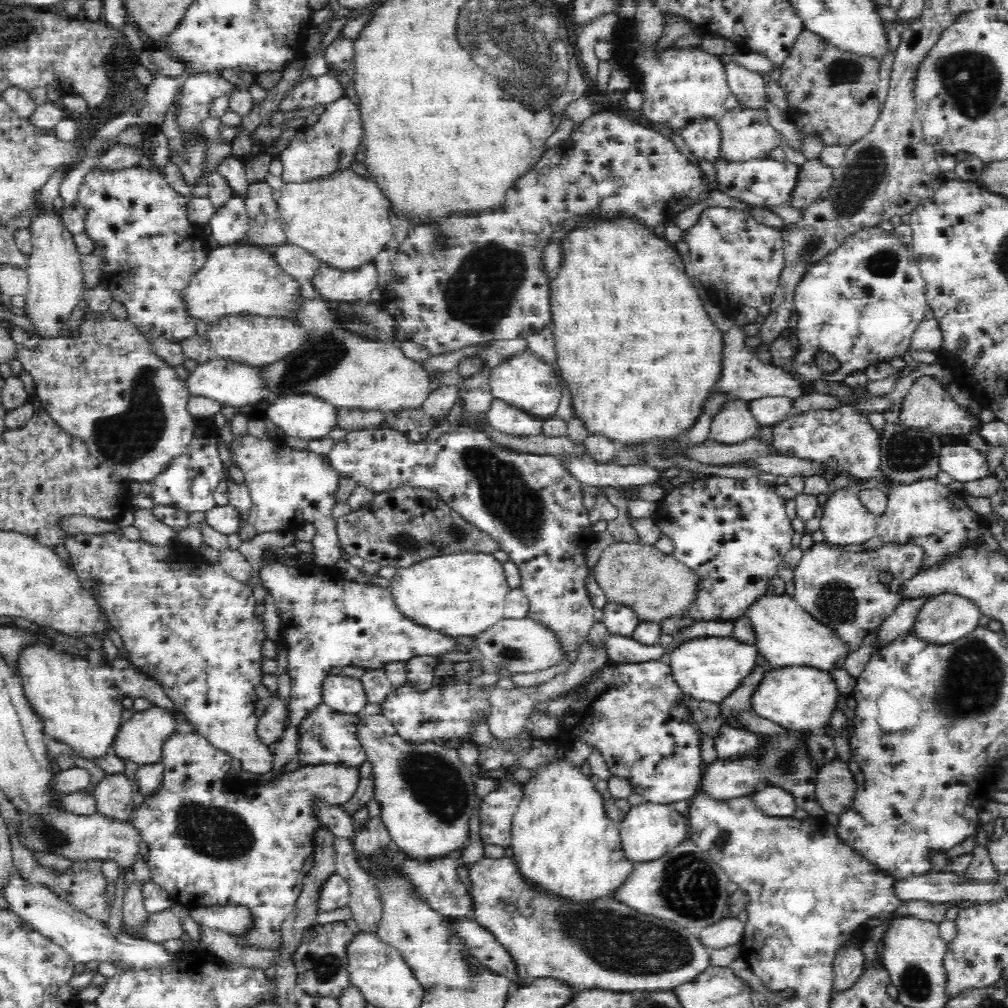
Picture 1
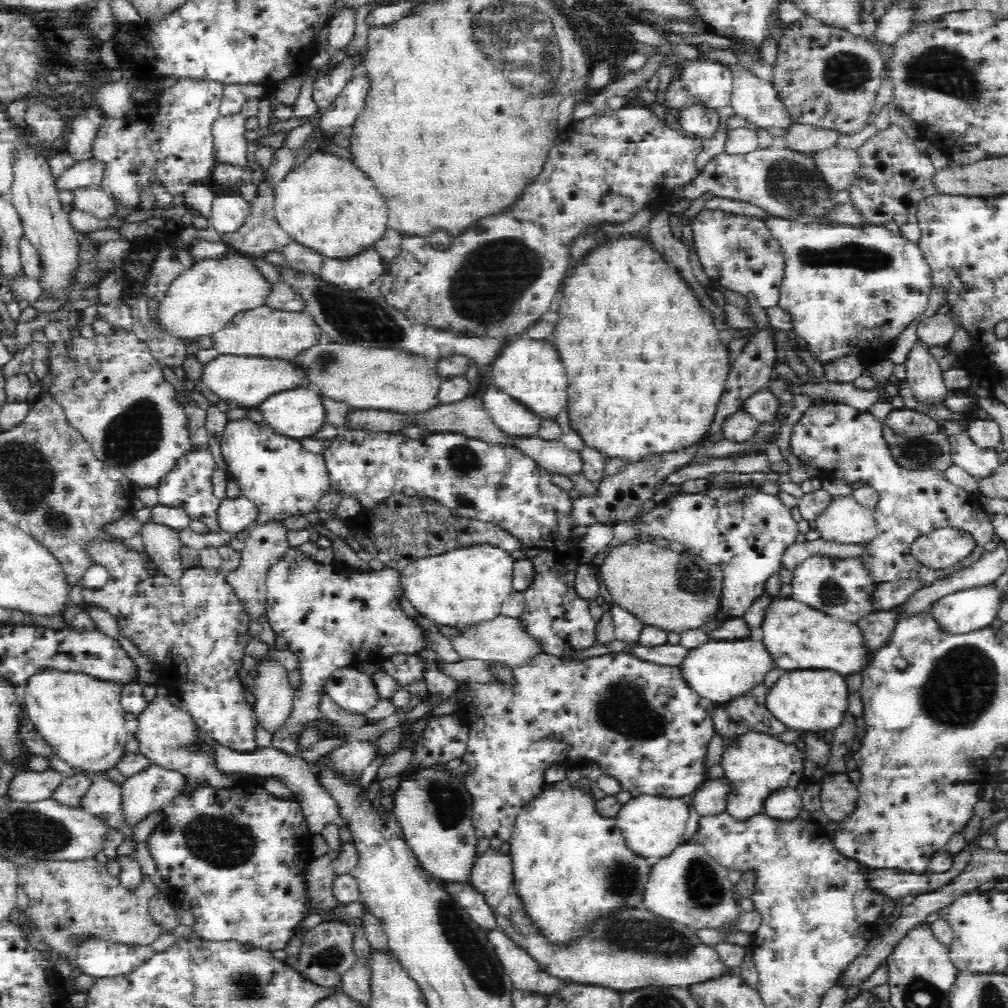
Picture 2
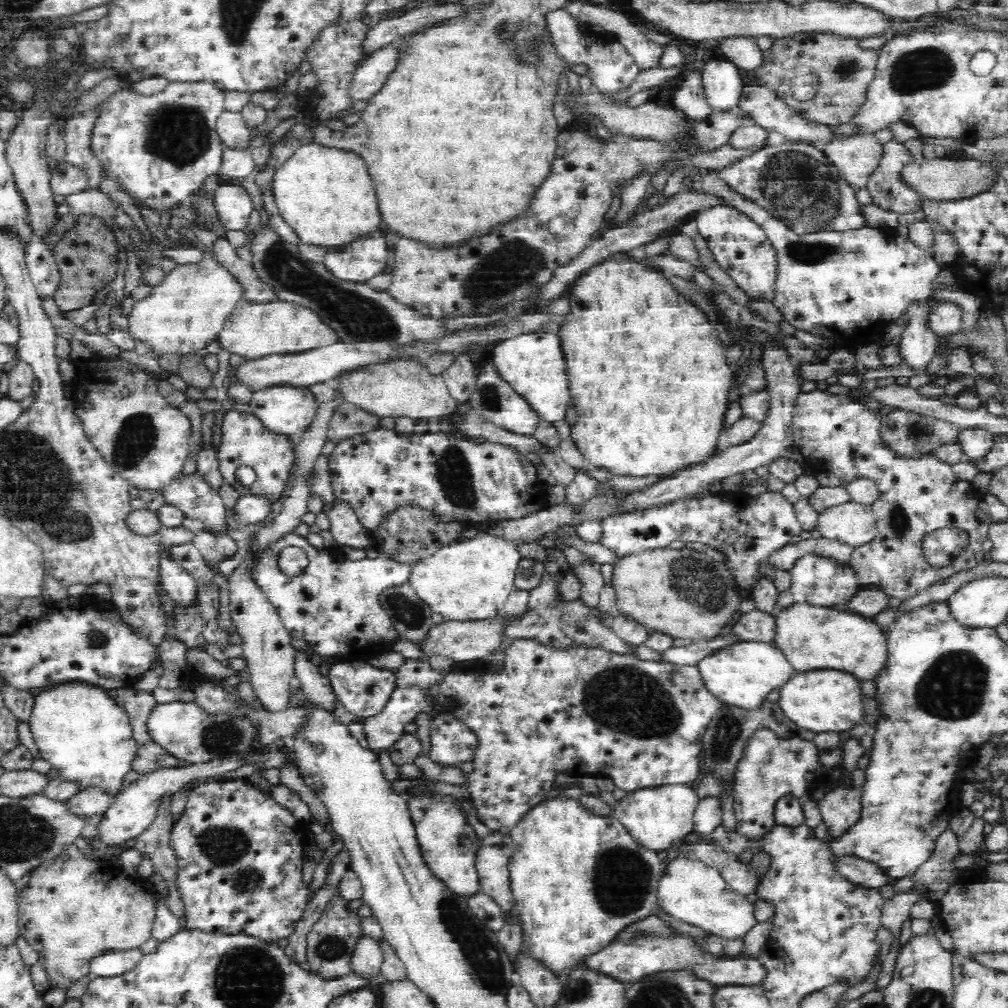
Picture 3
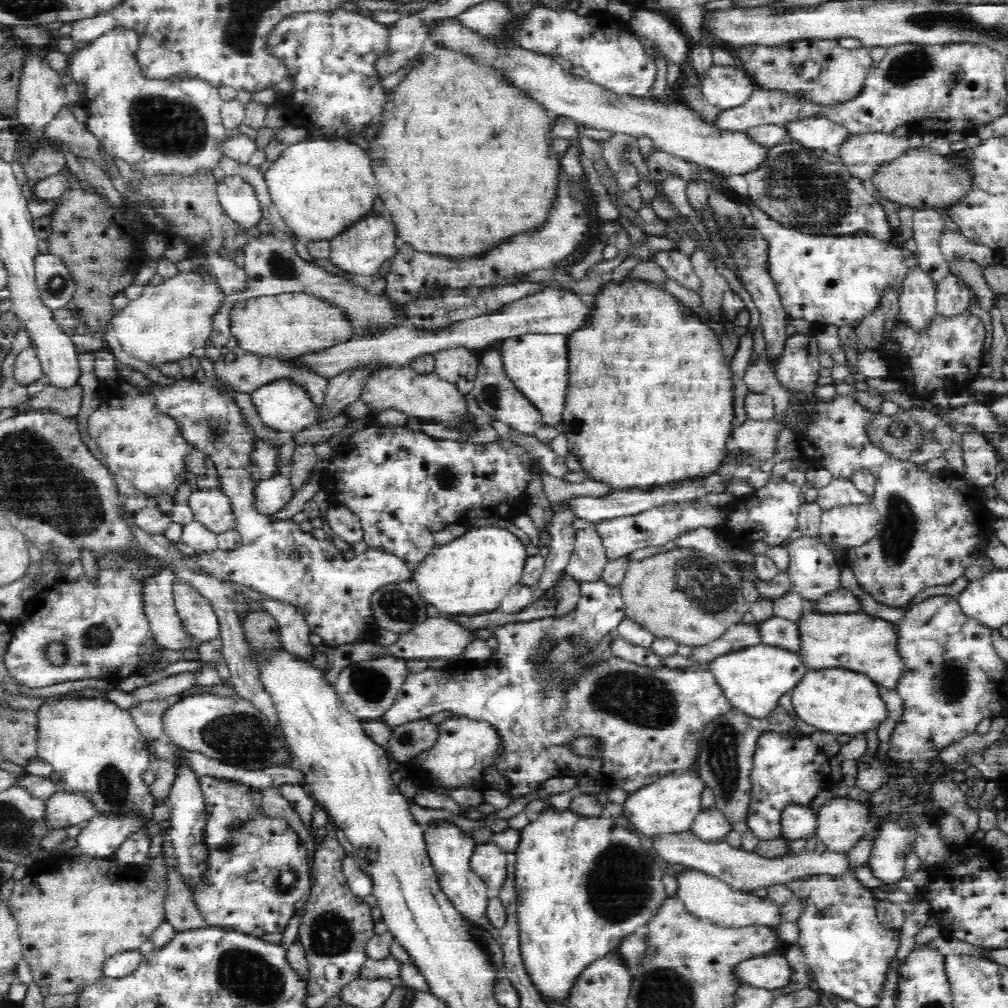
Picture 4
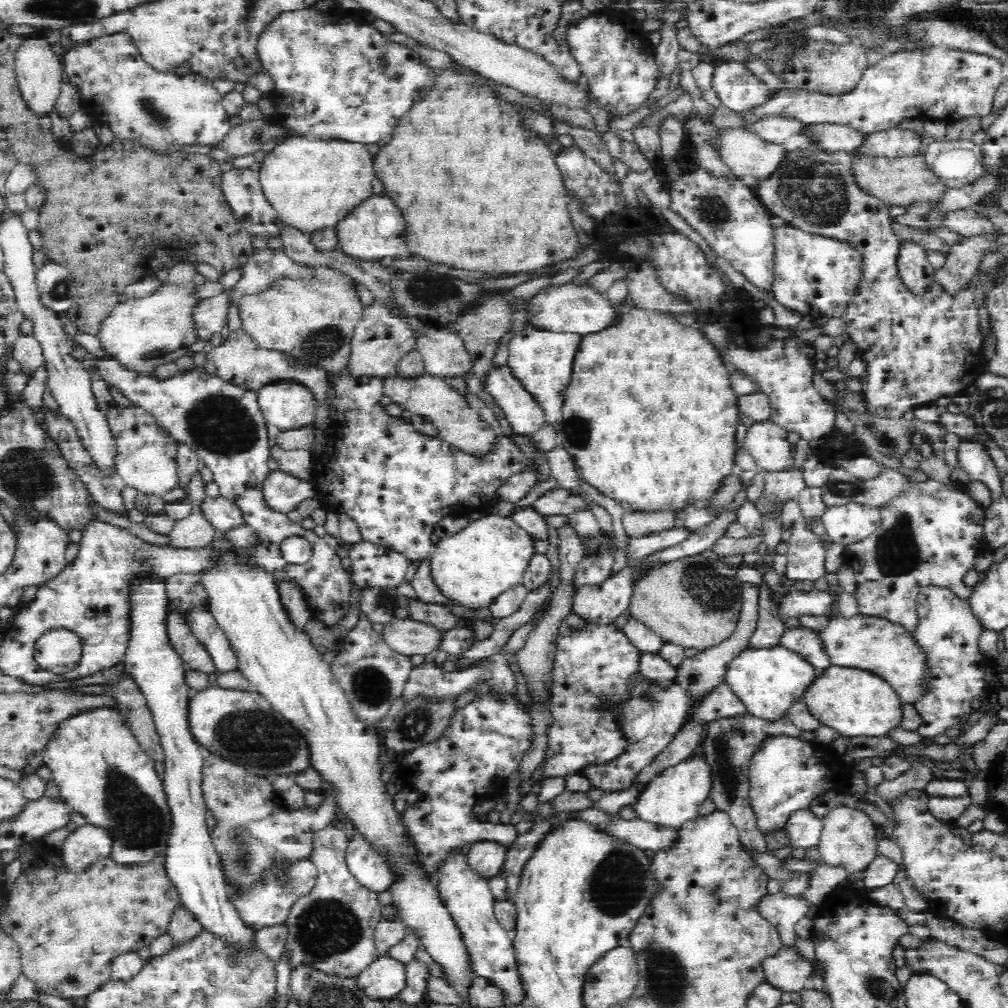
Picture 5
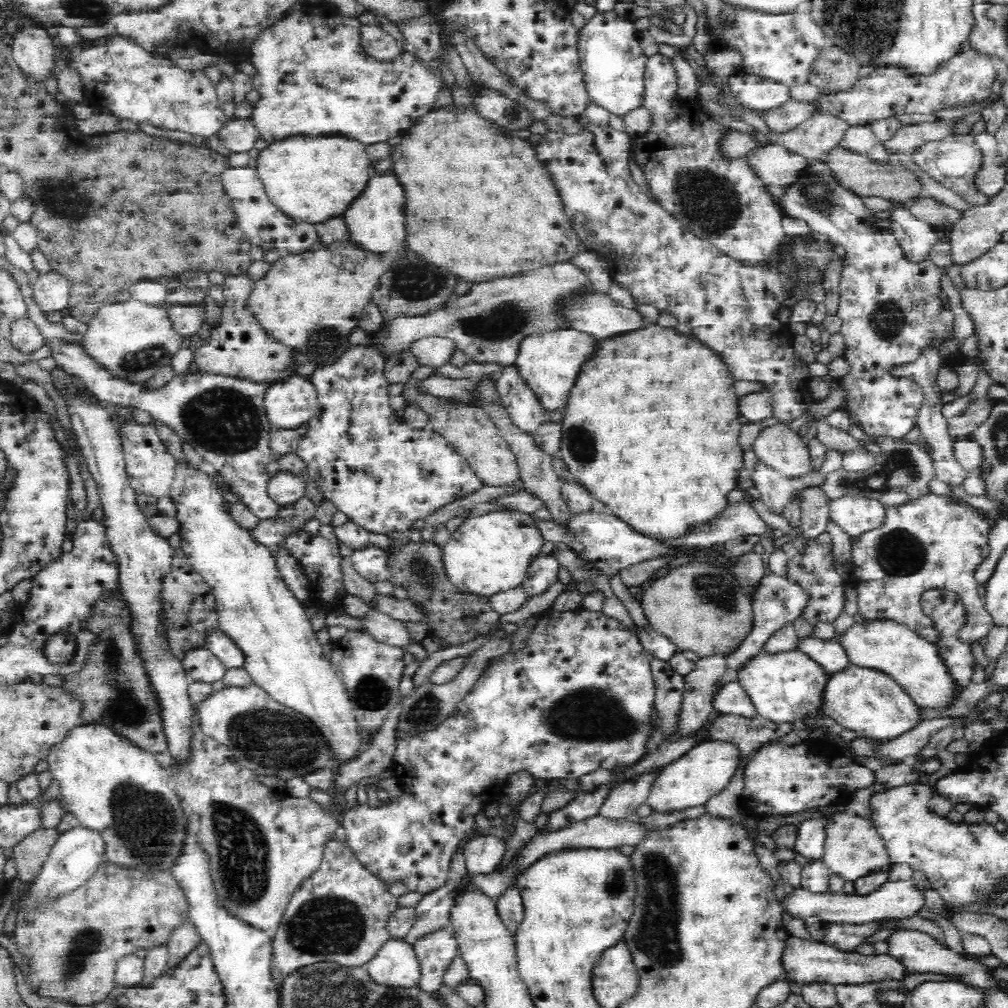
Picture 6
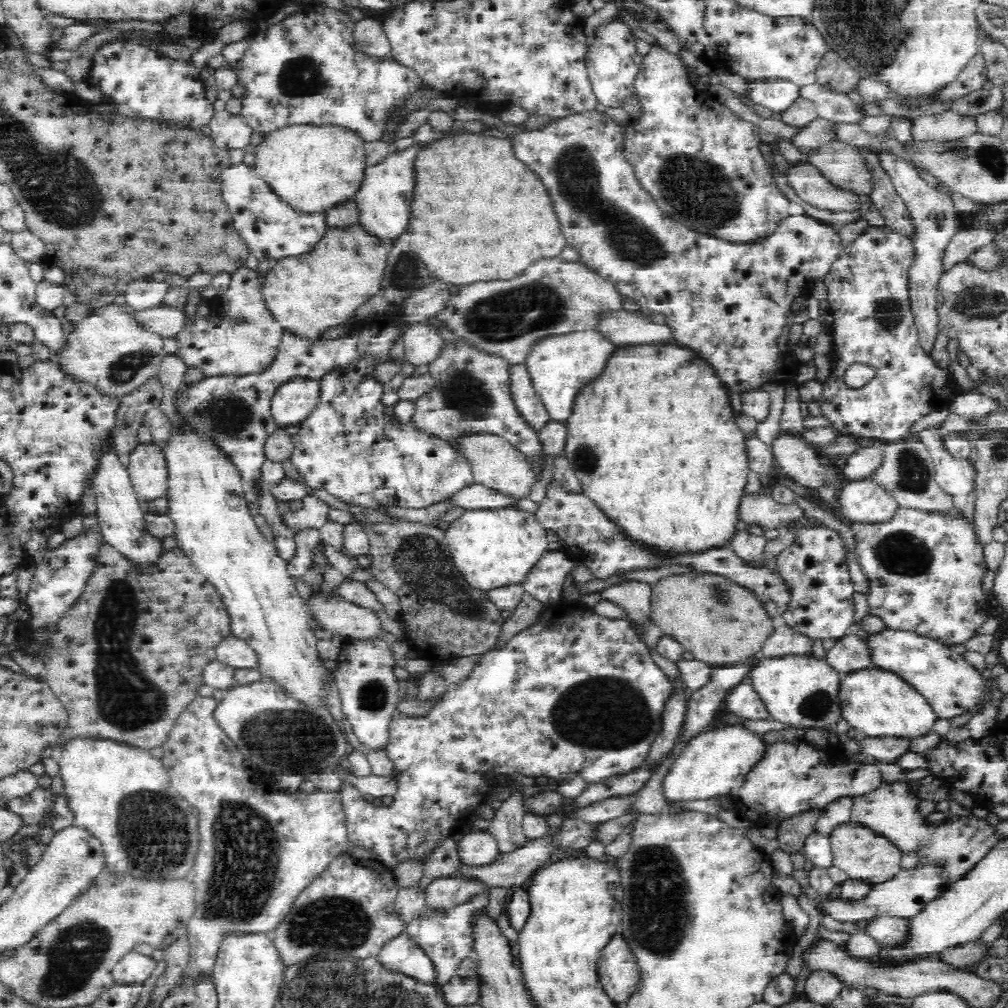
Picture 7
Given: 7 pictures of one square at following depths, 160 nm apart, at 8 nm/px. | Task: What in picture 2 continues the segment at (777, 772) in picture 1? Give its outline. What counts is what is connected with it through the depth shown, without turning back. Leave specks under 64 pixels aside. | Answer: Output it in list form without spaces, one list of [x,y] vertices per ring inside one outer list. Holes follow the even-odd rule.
[[[726,778],[724,780],[725,782],[708,779],[689,797],[692,808],[696,810],[696,814],[700,814],[701,818],[708,818],[726,812],[729,784]]]

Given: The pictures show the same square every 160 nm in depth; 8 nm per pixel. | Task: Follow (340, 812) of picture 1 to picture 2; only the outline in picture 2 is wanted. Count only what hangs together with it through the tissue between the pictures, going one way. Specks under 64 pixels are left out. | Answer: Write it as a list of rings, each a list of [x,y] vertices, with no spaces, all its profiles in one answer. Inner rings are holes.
[[[216,742],[215,768],[215,772],[226,774],[228,777],[256,775],[256,777],[272,777],[286,784],[290,790],[294,791],[295,800],[301,807],[310,837],[321,834],[322,829],[328,823],[336,823],[339,826],[341,824],[340,817],[337,816],[336,803],[321,788],[315,773],[309,767],[309,763],[302,758],[300,752],[290,754],[274,745],[266,746],[266,748],[256,747],[252,752],[236,751],[228,747],[221,748]]]

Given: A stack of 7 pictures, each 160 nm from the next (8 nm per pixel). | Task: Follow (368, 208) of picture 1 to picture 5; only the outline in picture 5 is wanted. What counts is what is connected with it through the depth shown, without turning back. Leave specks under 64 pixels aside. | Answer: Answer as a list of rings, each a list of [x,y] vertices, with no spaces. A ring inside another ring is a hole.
[[[288,137],[277,141],[277,146],[267,153],[259,169],[259,183],[264,196],[286,224],[305,233],[334,228],[353,208],[372,194],[374,159],[365,144],[336,139],[308,139]]]

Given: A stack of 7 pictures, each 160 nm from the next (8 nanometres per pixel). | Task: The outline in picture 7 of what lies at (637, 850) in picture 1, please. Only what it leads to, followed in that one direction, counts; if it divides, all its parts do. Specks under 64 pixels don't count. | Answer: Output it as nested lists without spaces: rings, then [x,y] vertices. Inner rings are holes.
[[[723,725],[718,728],[710,727],[700,731],[695,737],[688,740],[688,744],[678,754],[672,766],[668,768],[668,774],[664,776],[662,789],[667,802],[683,800],[708,800],[722,795],[733,794],[735,789],[739,789],[746,776],[758,762],[762,762],[764,754],[768,750],[766,740],[758,733],[750,731],[745,726]]]

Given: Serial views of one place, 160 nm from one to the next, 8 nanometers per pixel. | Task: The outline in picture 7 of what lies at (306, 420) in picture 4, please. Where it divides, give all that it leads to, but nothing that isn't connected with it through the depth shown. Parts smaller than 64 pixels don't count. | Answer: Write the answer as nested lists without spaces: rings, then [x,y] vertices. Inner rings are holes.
[[[294,378],[276,390],[271,413],[281,428],[298,425],[315,409],[319,401],[320,380]]]

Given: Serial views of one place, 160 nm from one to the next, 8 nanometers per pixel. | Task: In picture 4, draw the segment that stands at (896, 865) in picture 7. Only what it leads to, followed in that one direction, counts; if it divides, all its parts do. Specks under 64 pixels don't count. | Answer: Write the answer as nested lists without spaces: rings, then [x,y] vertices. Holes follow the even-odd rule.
[[[838,797],[829,800],[818,811],[818,826],[816,834],[820,842],[826,844],[826,850],[836,854],[846,854],[865,833],[869,819],[869,807],[866,802],[852,800],[848,797]]]

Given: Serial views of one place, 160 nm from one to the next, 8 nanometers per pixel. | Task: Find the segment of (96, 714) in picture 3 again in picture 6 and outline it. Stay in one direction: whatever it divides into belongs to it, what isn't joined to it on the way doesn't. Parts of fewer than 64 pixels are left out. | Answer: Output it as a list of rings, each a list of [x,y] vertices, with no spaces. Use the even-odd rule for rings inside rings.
[[[79,725],[62,742],[50,749],[46,758],[52,778],[58,781],[60,794],[68,810],[84,828],[96,830],[105,842],[105,856],[120,868],[140,872],[171,871],[186,846],[188,813],[172,785],[171,774],[162,768],[154,753],[142,750],[132,742],[100,725]]]

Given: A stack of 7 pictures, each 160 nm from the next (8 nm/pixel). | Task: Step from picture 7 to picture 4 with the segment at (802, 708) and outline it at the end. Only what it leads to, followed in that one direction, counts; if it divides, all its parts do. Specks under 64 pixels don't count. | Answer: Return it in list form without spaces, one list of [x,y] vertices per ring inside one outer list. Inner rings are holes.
[[[762,643],[717,656],[710,661],[708,670],[716,677],[734,710],[758,719],[768,718],[779,705],[780,697],[790,693],[807,672],[800,654]]]

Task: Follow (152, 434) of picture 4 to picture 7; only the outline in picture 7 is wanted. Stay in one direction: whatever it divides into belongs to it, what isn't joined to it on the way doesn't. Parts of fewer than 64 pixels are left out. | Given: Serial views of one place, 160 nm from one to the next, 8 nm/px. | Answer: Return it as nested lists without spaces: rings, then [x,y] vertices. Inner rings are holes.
[[[139,444],[130,456],[127,472],[139,502],[167,496],[168,470],[160,445]]]

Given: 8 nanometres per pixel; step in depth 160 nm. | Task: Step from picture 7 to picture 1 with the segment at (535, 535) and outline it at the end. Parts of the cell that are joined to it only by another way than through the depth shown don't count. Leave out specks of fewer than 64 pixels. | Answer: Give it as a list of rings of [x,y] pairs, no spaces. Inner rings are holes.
[[[482,551],[436,555],[408,568],[397,569],[389,588],[398,609],[406,617],[455,639],[459,636],[474,636],[496,624],[503,617],[506,596],[510,590],[502,562],[494,554],[484,554]]]

